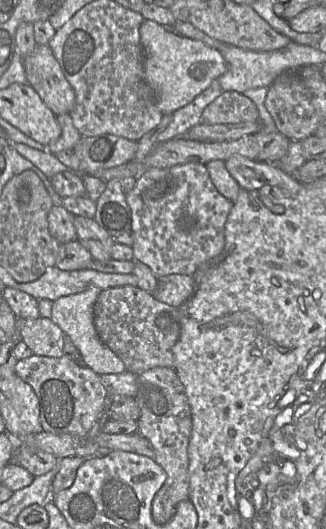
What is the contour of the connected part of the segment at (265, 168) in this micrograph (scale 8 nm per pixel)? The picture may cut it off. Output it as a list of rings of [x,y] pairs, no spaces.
[[[233,155],[225,161],[225,166],[241,189],[258,190],[263,186],[279,187],[296,195],[302,183],[275,164],[258,162],[242,155]]]

